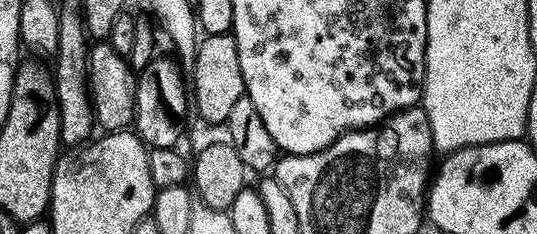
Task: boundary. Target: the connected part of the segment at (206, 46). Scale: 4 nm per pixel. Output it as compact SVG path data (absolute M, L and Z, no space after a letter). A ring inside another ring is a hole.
M207 33L203 36L200 47L192 55L190 82L194 88L193 120L197 124L199 121L206 131L221 130L244 97L244 75L240 75L240 59L236 59L234 38L230 33Z

